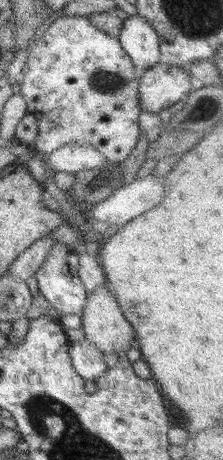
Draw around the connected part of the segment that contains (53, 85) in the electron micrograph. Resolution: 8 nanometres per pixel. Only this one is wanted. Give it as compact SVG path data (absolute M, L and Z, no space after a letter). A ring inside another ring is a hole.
M62 16L48 26L40 40L30 42L29 52L20 74L20 95L27 104L26 114L34 115L40 132L31 145L33 152L45 157L70 143L90 144L109 162L122 163L126 160L136 147L140 132L140 71L134 67L118 38L98 30L88 17Z

